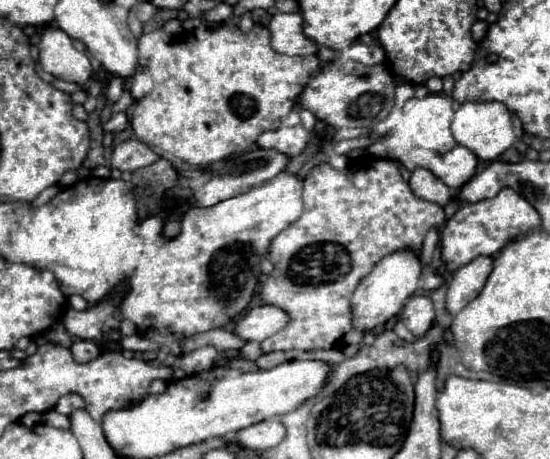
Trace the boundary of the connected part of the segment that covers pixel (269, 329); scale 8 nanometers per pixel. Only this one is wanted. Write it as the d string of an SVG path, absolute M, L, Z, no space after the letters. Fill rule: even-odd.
M256 306L248 310L242 318L234 324L234 334L244 342L262 342L268 336L276 334L284 324L288 322L288 316L284 310L276 306Z

